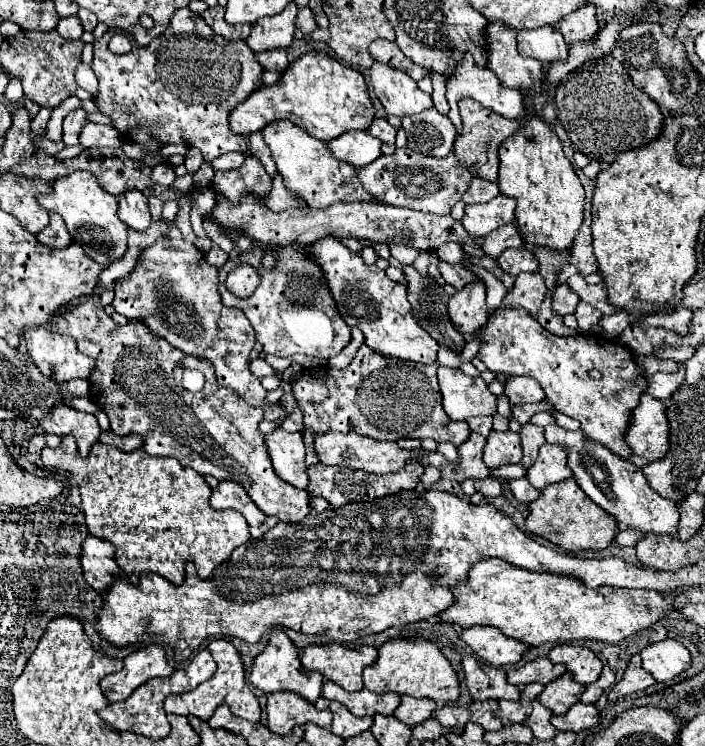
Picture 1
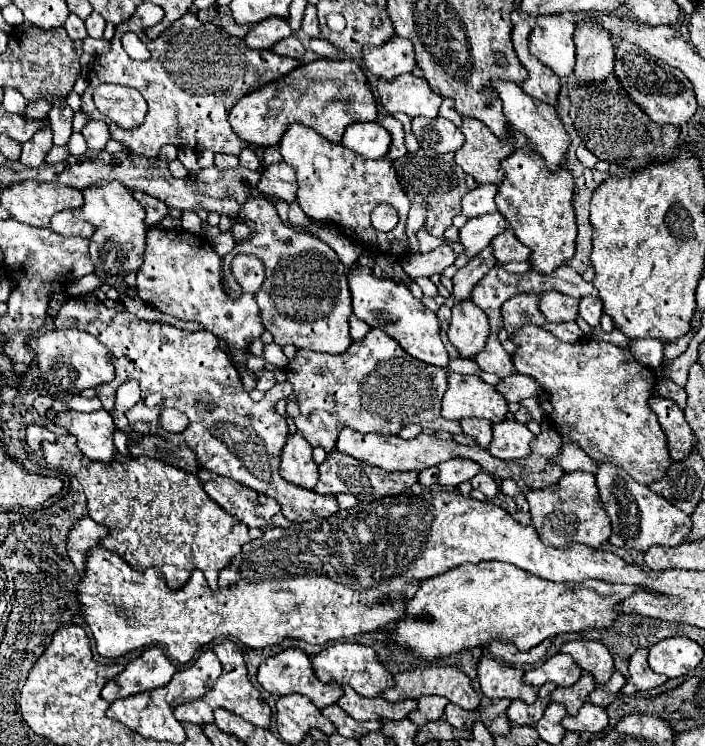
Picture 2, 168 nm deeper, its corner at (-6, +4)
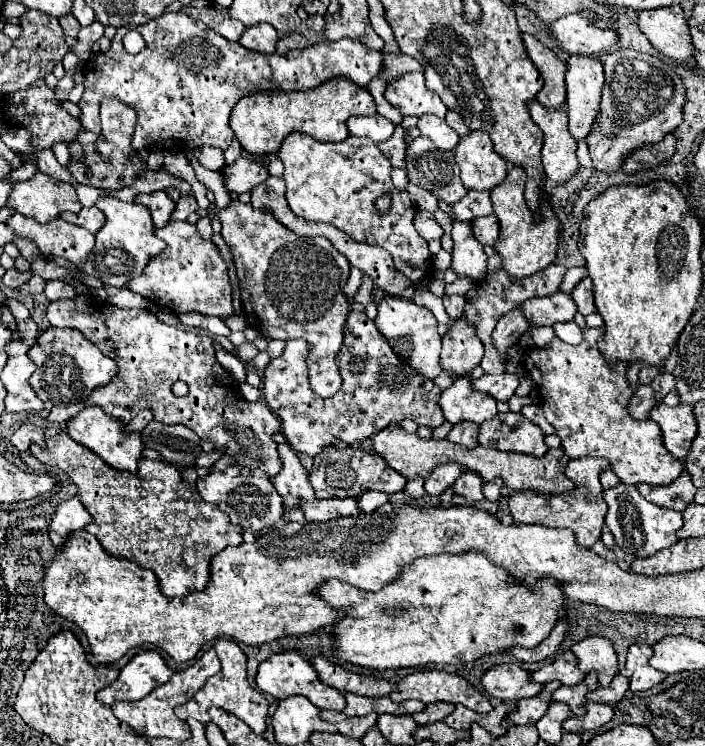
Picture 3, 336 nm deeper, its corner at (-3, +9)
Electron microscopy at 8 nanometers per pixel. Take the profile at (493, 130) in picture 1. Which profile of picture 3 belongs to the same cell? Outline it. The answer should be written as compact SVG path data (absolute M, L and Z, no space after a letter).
M470 131L456 145L456 163L460 167L460 179L466 189L490 191L506 179L506 161L494 153L492 141L484 131Z

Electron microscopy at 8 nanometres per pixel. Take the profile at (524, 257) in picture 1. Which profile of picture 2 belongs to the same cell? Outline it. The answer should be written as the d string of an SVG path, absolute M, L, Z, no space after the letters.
M507 228L503 234L495 236L491 246L493 246L493 250L495 250L493 254L499 262L527 262L531 256L531 250L515 238L511 228Z

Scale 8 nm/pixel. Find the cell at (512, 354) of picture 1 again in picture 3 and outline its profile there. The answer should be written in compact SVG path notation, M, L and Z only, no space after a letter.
M586 329L580 345L562 343L558 349L530 349L524 359L526 371L532 375L540 391L540 407L548 423L562 439L564 453L570 459L578 457L602 457L608 459L612 471L622 483L636 485L670 485L676 481L684 465L674 459L662 443L660 427L654 421L636 421L628 415L626 405L634 395L634 389L626 381L626 363L606 363L598 349L602 331L590 337L596 329Z

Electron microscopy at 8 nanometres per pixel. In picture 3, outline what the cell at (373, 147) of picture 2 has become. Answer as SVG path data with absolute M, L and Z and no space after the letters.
M372 115L372 117L350 117L348 121L350 135L358 137L370 137L374 143L380 143L394 133L394 123L382 115Z

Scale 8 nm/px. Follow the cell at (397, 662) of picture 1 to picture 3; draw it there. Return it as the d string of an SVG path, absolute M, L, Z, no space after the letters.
M416 671L398 683L398 691L390 693L390 699L396 703L418 699L426 705L436 701L454 705L462 703L476 713L492 711L492 705L486 695L478 693L466 679L450 675L446 671Z

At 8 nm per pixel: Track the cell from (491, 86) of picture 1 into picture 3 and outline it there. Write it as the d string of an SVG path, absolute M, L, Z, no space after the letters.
M538 101L528 103L532 119L544 131L544 147L542 147L542 163L544 173L554 183L568 181L578 169L576 157L576 139L568 133L568 117L566 111L552 113L552 109L544 109Z

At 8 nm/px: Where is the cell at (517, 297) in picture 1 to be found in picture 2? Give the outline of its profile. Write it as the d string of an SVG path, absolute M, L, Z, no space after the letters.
M535 292L517 294L501 306L503 326L505 326L507 334L513 334L517 328L521 328L525 324L543 326L547 322L543 312L539 310L539 300L541 300L541 294L535 294Z

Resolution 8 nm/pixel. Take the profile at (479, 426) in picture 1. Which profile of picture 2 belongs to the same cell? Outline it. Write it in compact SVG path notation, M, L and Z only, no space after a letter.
M465 418L465 420L461 420L461 428L463 428L463 434L475 438L481 448L489 446L489 442L491 442L491 422L487 422L483 418Z

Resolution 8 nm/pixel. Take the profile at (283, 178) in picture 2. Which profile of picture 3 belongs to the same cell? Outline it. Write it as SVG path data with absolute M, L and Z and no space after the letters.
M244 155L238 157L232 165L224 165L220 173L224 177L226 189L234 193L248 193L252 187L264 181L264 177L268 177L268 169L260 165L260 161L244 157Z

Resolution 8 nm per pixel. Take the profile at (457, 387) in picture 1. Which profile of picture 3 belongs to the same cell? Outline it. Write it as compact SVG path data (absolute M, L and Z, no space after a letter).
M468 377L454 379L454 385L442 391L438 405L444 413L444 419L452 425L462 421L484 423L498 413L496 399L488 397L488 393L476 393Z

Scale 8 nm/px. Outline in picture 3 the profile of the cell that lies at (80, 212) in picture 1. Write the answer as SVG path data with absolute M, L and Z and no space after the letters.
M114 197L98 199L96 207L106 215L106 225L96 233L96 245L90 251L82 273L98 277L100 281L104 281L104 285L122 289L128 285L130 279L138 277L144 271L152 257L164 251L166 243L154 235L154 223L148 207L126 203Z

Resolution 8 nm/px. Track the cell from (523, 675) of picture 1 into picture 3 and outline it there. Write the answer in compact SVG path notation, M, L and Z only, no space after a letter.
M568 651L564 655L558 655L552 663L544 665L542 669L532 673L532 679L536 683L550 683L554 679L562 681L562 685L576 685L580 681L584 681L584 673L578 669L578 657Z

